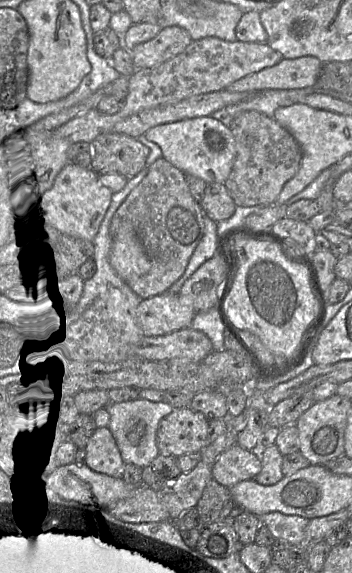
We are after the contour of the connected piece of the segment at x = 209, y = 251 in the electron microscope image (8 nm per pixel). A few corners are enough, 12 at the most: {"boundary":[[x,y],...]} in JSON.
{"boundary":[[204,217],[204,234],[184,274],[166,294],[179,295],[185,281],[221,252],[216,222]]}

